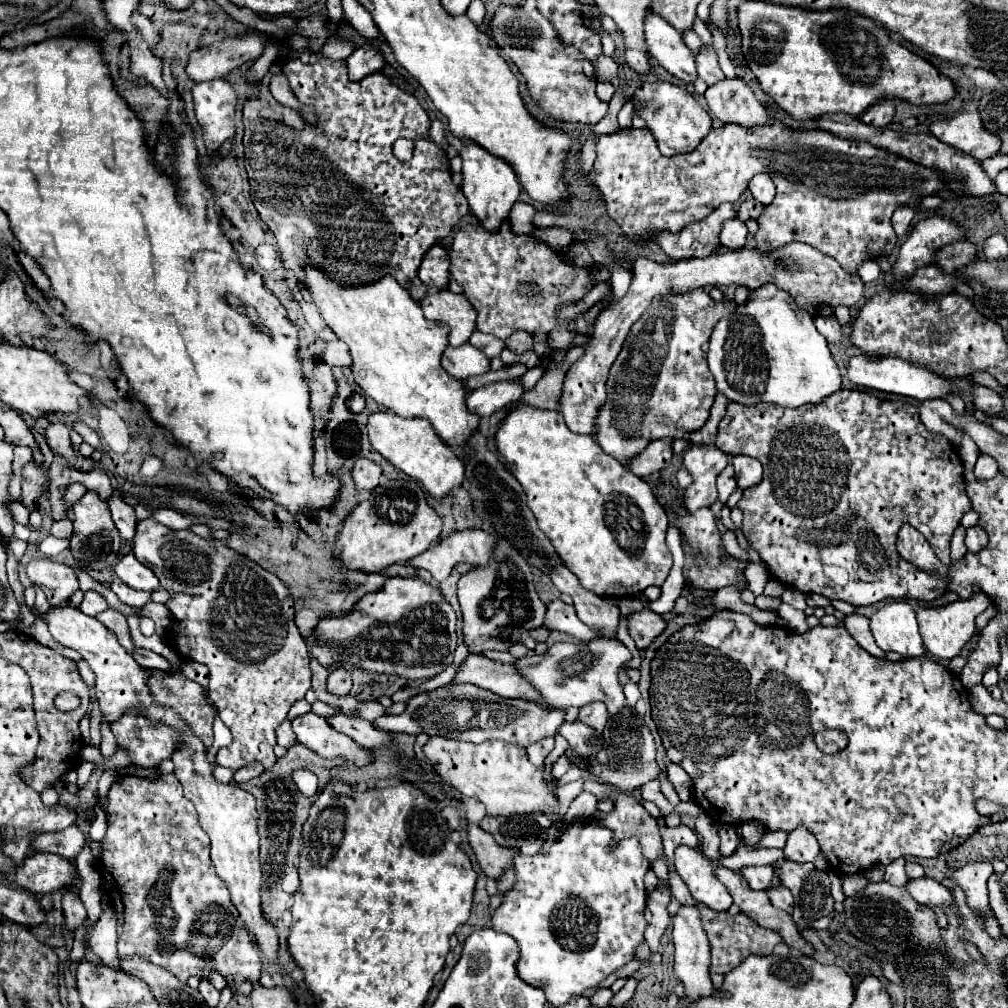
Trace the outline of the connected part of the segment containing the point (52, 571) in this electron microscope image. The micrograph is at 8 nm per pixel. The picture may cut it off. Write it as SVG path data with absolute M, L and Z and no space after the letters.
M49 558L31 560L27 564L27 576L45 592L51 606L65 604L67 598L79 590L75 570Z

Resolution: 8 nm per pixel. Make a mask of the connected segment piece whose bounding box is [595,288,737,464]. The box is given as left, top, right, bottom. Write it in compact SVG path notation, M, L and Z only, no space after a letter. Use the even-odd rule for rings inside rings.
M697 288L697 292L689 292L687 296L661 296L661 300L655 300L643 312L641 320L633 324L619 356L611 366L607 380L607 402L597 416L599 432L595 440L605 450L605 454L621 464L627 464L633 460L633 456L645 450L651 440L673 438L675 432L693 432L707 422L717 388L713 384L713 374L707 368L707 356L701 346L709 340L713 326L723 316L735 312L735 308L737 304L733 300L723 298L721 302L713 302L703 288Z

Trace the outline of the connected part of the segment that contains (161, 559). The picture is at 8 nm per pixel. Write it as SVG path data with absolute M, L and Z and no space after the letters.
M155 518L137 524L133 552L141 564L159 576L161 586L171 594L165 604L173 620L167 630L171 632L165 638L167 644L183 660L201 662L209 668L209 696L215 702L223 724L233 734L233 742L217 752L215 762L233 772L251 762L261 762L265 768L271 768L277 760L273 754L277 744L277 724L285 720L289 708L297 700L303 700L305 692L311 688L311 658L307 654L307 644L293 622L295 608L289 588L257 562L231 550L223 540L207 540L191 530L171 530Z

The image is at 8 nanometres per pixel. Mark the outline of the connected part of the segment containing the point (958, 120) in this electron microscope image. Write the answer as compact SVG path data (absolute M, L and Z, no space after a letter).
M963 112L953 120L935 122L931 124L931 134L977 160L997 156L1001 148L1001 140L983 128L977 112Z

